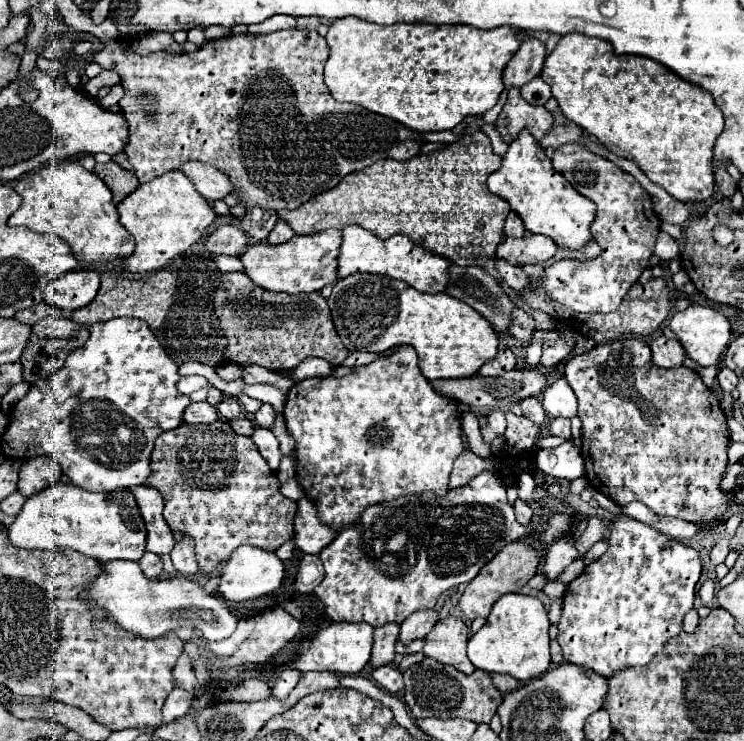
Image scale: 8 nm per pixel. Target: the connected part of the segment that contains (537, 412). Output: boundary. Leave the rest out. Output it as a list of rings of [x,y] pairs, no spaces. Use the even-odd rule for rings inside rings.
[[[529,397],[529,399],[523,399],[521,401],[521,409],[523,409],[523,415],[527,419],[531,419],[533,423],[543,423],[545,421],[545,411],[543,411],[543,405],[537,397]]]

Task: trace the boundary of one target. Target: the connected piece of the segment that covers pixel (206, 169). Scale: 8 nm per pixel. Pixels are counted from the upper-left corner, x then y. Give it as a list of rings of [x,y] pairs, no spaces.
[[[189,161],[189,163],[181,165],[181,171],[185,171],[189,175],[193,185],[197,187],[197,191],[209,201],[217,201],[217,199],[223,199],[225,195],[233,193],[233,185],[229,183],[229,177],[223,171],[219,171],[217,167],[211,167],[201,161]]]

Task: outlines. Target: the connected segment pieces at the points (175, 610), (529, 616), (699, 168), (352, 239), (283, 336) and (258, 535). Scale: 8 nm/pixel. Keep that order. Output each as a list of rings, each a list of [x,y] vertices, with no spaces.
[[[109,561],[103,563],[103,573],[87,587],[89,601],[101,605],[109,619],[119,623],[131,633],[139,633],[145,639],[159,637],[167,631],[189,621],[193,629],[207,641],[219,641],[233,635],[237,627],[235,613],[227,607],[219,595],[205,593],[205,589],[187,577],[173,579],[147,579],[135,561]]]
[[[511,593],[503,595],[491,609],[487,623],[469,639],[467,655],[471,663],[489,673],[507,673],[517,681],[531,681],[551,667],[549,619],[537,597]]]
[[[581,33],[561,37],[553,53],[545,59],[541,79],[551,87],[551,93],[567,119],[587,129],[587,133],[599,139],[613,153],[633,161],[669,195],[683,203],[705,201],[713,195],[713,145],[723,131],[723,115],[717,111],[711,95],[705,89],[677,77],[665,65],[649,57],[615,55],[609,43]]]
[[[347,225],[343,229],[343,245],[339,255],[339,275],[347,277],[353,273],[381,273],[395,279],[405,281],[407,285],[415,287],[423,293],[441,293],[445,291],[449,283],[449,267],[451,261],[447,261],[441,255],[433,255],[425,247],[415,245],[407,235],[393,235],[385,241],[377,239],[373,233],[365,231],[357,225]]]
[[[223,273],[221,287],[215,293],[215,313],[229,341],[225,357],[241,367],[255,363],[269,371],[291,371],[307,357],[321,357],[329,361],[331,367],[339,367],[349,355],[347,347],[341,343],[331,323],[327,301],[319,293],[301,293],[301,295],[273,293],[273,291],[265,291],[263,287],[257,287],[245,273]]]
[[[215,421],[211,425],[183,423],[173,431],[161,433],[151,455],[151,477],[144,485],[159,489],[159,493],[163,495],[163,515],[169,527],[195,539],[199,571],[203,571],[205,575],[219,571],[229,555],[243,543],[255,545],[265,551],[275,551],[293,537],[293,517],[297,505],[281,495],[279,479],[273,471],[269,471],[255,443],[249,437],[237,435],[227,421]]]

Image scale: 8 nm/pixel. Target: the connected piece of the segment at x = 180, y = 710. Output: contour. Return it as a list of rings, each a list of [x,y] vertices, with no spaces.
[[[175,687],[163,707],[163,723],[171,723],[171,719],[181,717],[183,713],[187,713],[187,709],[191,707],[191,695],[183,689],[183,687]]]

